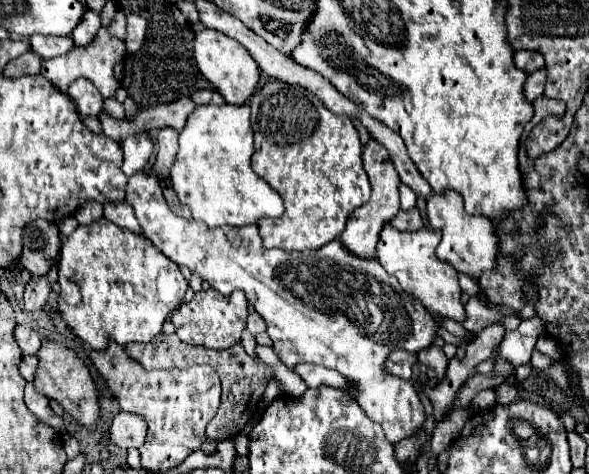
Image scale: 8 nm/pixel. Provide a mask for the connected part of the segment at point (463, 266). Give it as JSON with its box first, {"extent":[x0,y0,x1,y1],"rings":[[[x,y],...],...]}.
{"extent":[426,190,498,278],"rings":[[[446,190],[446,194],[430,194],[426,204],[426,216],[432,230],[438,230],[442,234],[442,242],[438,244],[438,258],[452,264],[458,272],[468,274],[470,278],[480,278],[484,270],[490,270],[496,266],[498,256],[498,238],[494,236],[494,226],[488,218],[482,218],[480,214],[466,214],[462,210],[462,196],[454,194],[452,190]]]}

